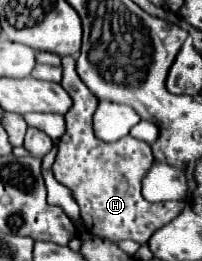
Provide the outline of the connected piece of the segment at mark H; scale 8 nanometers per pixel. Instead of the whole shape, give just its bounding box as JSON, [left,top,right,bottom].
[53,56,185,244]

